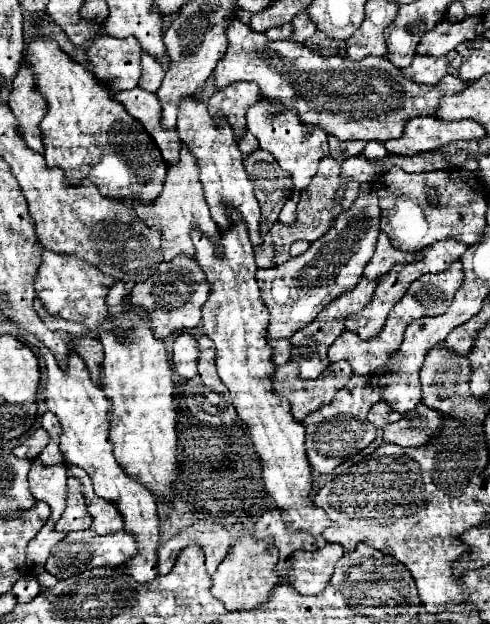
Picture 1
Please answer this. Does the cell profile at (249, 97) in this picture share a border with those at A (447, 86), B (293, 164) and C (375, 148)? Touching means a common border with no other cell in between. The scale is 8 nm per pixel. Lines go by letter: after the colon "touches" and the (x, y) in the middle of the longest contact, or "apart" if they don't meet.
A: touches (244, 81)
B: touches (247, 112)
C: apart

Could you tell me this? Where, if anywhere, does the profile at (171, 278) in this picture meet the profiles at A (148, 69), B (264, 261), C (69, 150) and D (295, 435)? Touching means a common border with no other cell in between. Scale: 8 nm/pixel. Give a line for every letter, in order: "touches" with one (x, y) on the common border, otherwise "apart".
A: apart
B: apart
C: apart
D: touches (208, 293)

